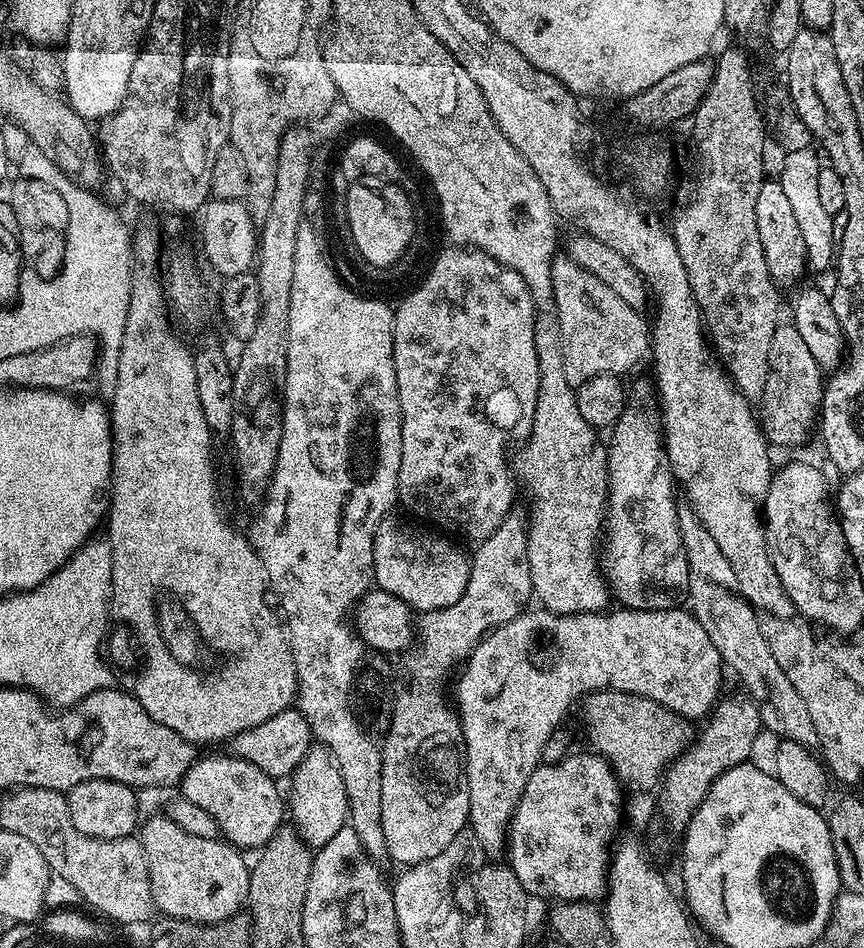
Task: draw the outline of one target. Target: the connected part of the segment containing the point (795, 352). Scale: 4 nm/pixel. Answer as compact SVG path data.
M790 322L777 323L774 330L774 338L770 338L770 362L766 374L766 386L764 393L758 401L758 420L764 429L764 435L773 445L785 444L792 448L795 444L804 444L808 435L813 435L818 424L820 400L824 396L825 373L814 362L810 349L806 347L806 341L798 334L798 330Z

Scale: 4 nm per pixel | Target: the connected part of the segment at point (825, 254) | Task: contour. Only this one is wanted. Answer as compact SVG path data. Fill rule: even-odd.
M811 147L802 150L794 150L785 155L784 165L780 168L778 179L782 186L782 191L786 194L786 199L794 209L794 215L798 222L798 227L802 234L802 242L806 242L806 256L808 267L814 273L824 272L833 267L838 247L838 228L834 223L834 217L826 214L822 202L818 198L818 174L822 167L822 160L812 153Z

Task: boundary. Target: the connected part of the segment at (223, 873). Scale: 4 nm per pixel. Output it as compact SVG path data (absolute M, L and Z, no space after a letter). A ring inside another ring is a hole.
M166 814L152 816L147 820L148 817L139 825L138 839L146 854L153 905L159 911L161 908L165 917L190 916L198 924L217 924L235 916L245 907L250 886L250 864L240 857L243 856L241 849L233 848L220 838L194 838L194 834L186 834L182 826L175 824Z

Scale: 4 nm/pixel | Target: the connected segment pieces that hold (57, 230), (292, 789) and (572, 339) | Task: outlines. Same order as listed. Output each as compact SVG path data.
M16 178L11 181L12 196L10 203L14 210L14 218L18 218L18 234L20 235L20 255L30 263L31 271L48 280L60 271L64 261L64 239L68 225L66 202L62 202L62 194L41 180L25 180Z
M313 743L307 752L299 757L300 765L292 776L292 785L286 788L286 808L296 833L304 839L309 848L315 850L326 846L338 830L348 824L348 799L342 774L330 750L322 744Z
M576 284L576 288L552 289L555 298L559 340L562 342L562 371L566 382L580 387L590 378L608 373L628 372L650 352L650 324L639 316L633 305L622 298L608 296L608 300L588 300L588 288Z

